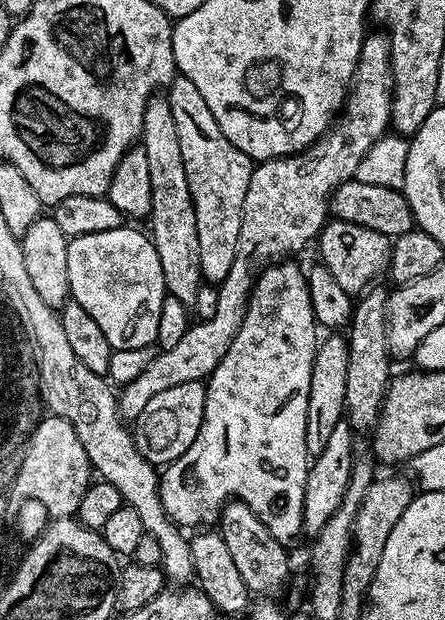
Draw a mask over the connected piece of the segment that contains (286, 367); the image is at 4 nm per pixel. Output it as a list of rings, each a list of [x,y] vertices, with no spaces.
[[[278,262],[273,266],[263,267],[259,271],[248,293],[246,313],[240,330],[236,334],[236,338],[232,338],[232,346],[228,346],[228,350],[216,366],[216,370],[205,381],[206,401],[204,402],[204,418],[200,426],[200,434],[196,434],[196,442],[192,442],[192,446],[188,446],[188,450],[184,450],[184,454],[180,454],[180,458],[176,458],[161,469],[158,482],[160,502],[164,504],[168,518],[172,518],[175,524],[183,529],[198,530],[203,526],[217,525],[222,515],[223,504],[233,498],[243,500],[258,515],[260,522],[264,522],[264,526],[268,526],[272,538],[276,538],[281,544],[289,545],[290,540],[303,535],[304,482],[308,467],[308,457],[304,446],[304,418],[308,418],[308,390],[312,386],[312,362],[320,343],[320,335],[318,336],[319,329],[316,327],[314,311],[308,298],[307,273],[301,272],[296,265],[290,263],[294,262]]]

